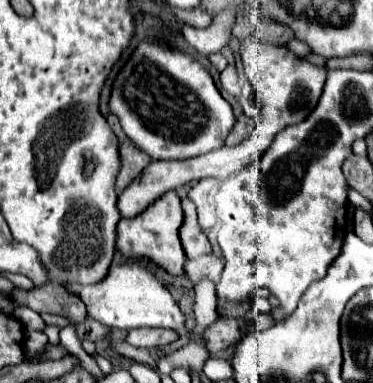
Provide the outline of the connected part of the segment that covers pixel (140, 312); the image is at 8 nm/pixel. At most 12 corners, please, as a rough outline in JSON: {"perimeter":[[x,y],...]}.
{"perimeter":[[142,264],[68,286],[104,326],[168,328],[186,316]]}

